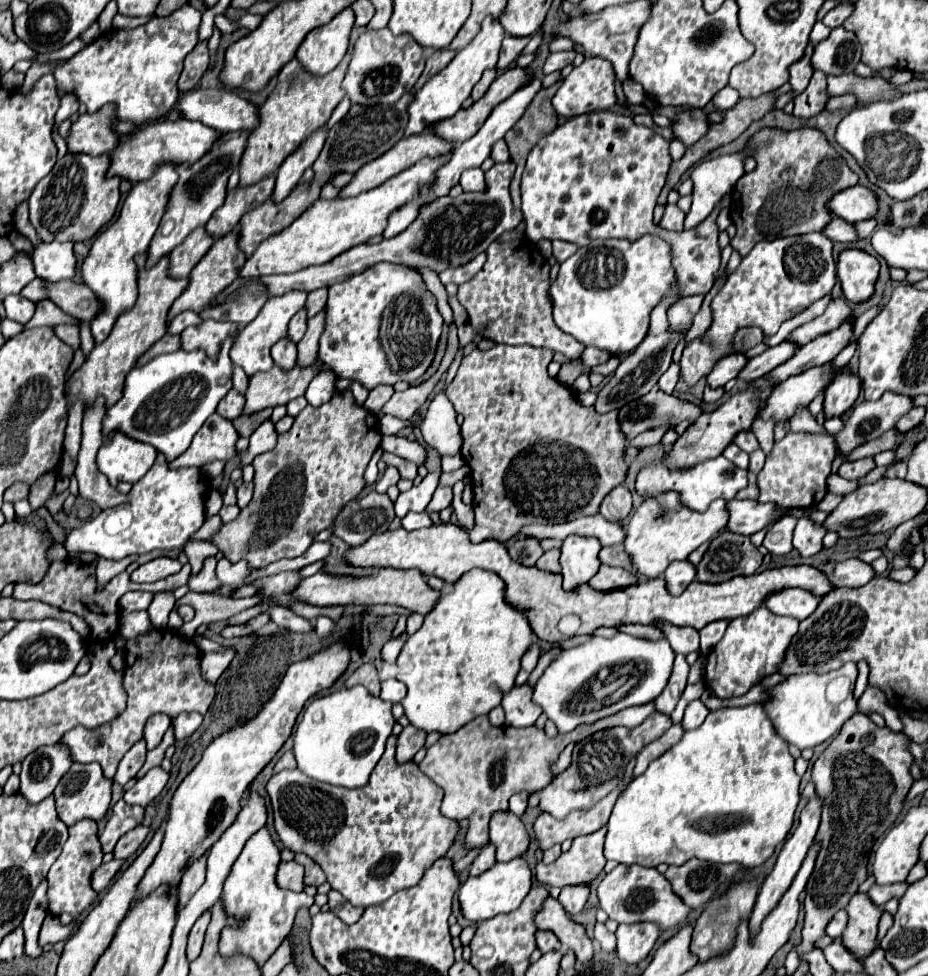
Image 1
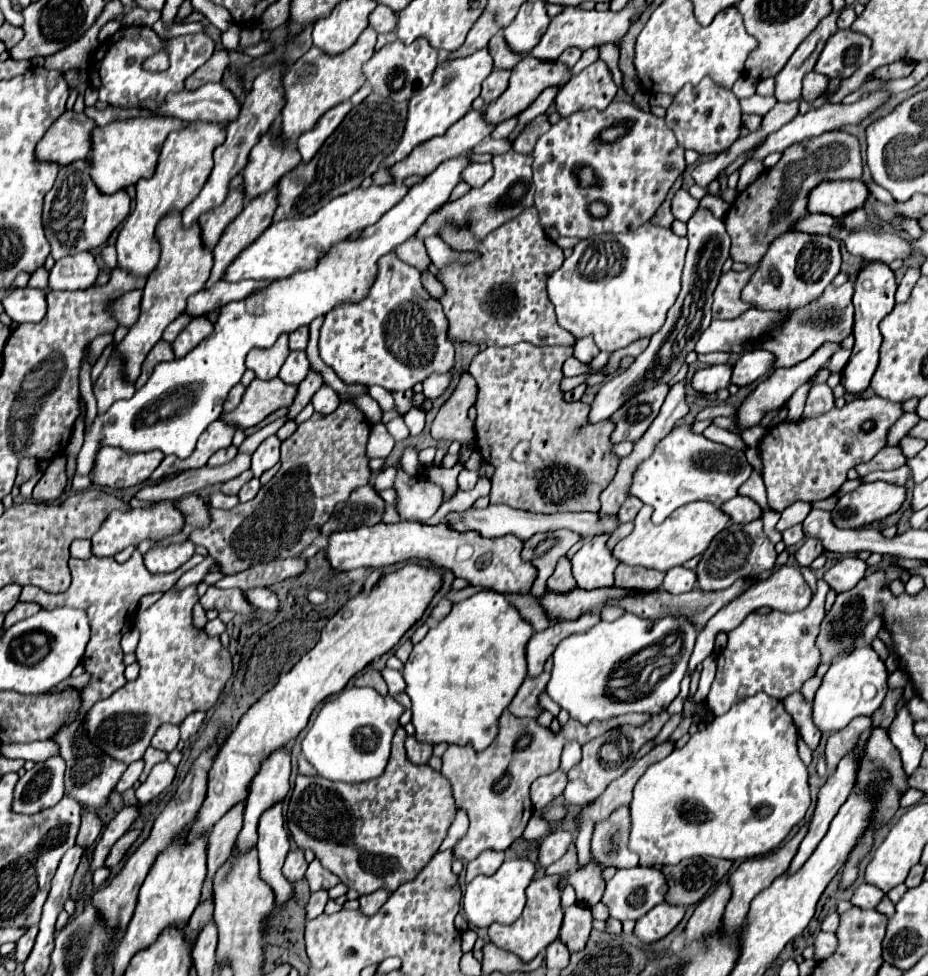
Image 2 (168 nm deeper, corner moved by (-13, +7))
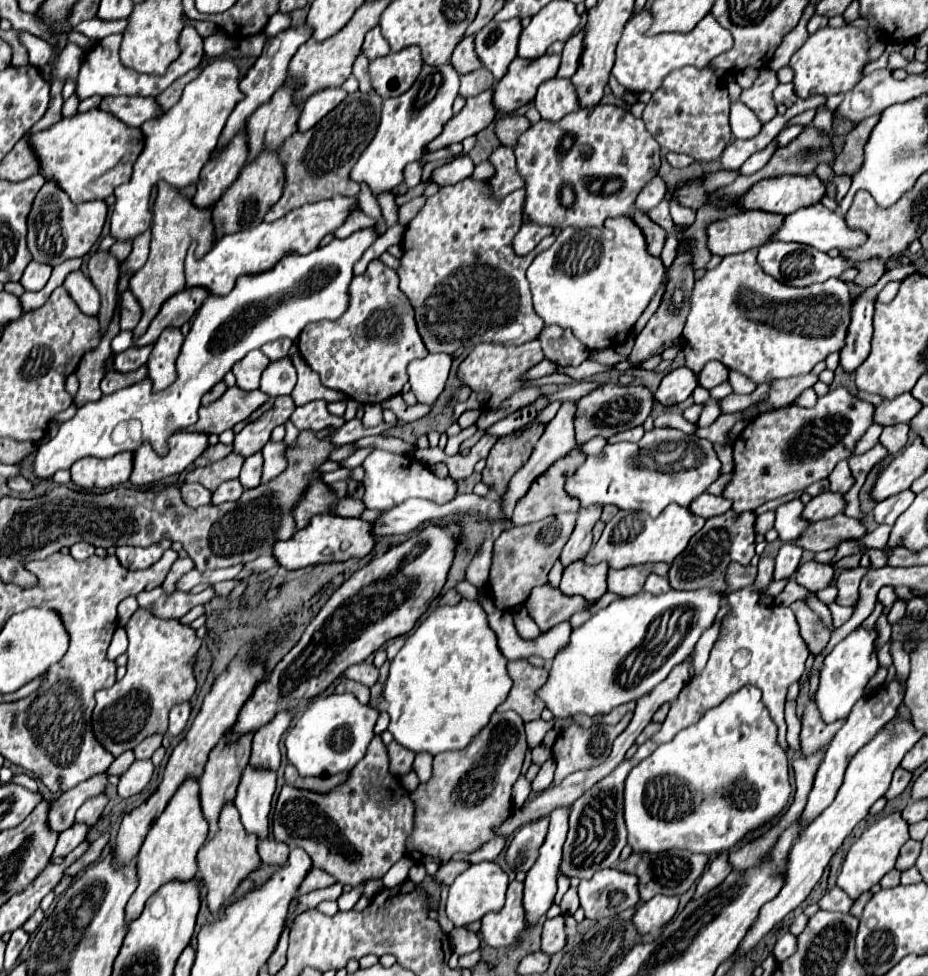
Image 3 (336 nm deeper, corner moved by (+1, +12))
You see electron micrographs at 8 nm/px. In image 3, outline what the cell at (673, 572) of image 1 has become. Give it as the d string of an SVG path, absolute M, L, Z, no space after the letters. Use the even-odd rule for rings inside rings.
M650 574L648 580L646 580L646 584L644 584L644 590L658 596L658 594L668 592L668 590L670 590L670 584L668 584L666 578L662 578L662 576L658 576L658 574Z

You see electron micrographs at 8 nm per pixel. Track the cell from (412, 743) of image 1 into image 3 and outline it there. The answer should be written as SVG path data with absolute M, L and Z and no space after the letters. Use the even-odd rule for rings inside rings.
M392 742L388 746L388 760L390 760L390 774L396 776L396 778L402 778L404 774L408 774L412 770L414 752L408 752L400 744Z

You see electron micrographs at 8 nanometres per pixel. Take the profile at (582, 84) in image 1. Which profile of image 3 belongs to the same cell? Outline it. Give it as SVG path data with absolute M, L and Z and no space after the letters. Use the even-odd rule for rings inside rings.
M552 78L538 88L534 106L542 120L560 120L562 116L578 110L578 98L570 80Z

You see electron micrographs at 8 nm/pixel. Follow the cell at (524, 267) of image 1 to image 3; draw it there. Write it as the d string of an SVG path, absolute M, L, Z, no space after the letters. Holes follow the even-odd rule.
M472 178L440 188L434 196L426 198L426 204L412 218L402 236L402 258L396 268L400 290L414 308L416 326L428 352L444 352L452 356L458 348L474 348L480 342L518 346L538 338L544 328L542 318L538 318L532 308L526 270L536 254L552 246L554 236L546 236L530 254L516 256L512 250L512 238L522 226L524 190L510 192L502 200L490 200L490 196L482 196L482 188L486 188L486 182Z

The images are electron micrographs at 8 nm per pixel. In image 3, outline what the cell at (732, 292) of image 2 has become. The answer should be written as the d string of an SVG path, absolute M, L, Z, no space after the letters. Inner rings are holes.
M750 248L742 254L724 256L716 268L708 270L694 284L694 292L690 296L690 316L682 332L684 364L692 372L698 374L706 362L718 360L726 368L738 370L750 380L762 384L768 378L780 380L808 374L818 362L826 360L828 354L840 352L844 348L852 308L848 286L838 278L830 278L822 284L812 284L806 288L780 284L760 268L756 262L756 252L758 248Z

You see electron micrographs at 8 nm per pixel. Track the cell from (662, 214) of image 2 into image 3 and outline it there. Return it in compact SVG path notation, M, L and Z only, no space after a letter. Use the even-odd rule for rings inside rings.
M636 210L632 220L642 226L642 234L646 236L646 250L652 256L660 256L662 248L664 248L664 240L666 240L666 230L662 230L658 224L654 224L642 210Z

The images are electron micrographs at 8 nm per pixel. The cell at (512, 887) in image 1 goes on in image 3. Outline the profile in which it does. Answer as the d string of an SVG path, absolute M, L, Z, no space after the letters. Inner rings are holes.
M480 862L464 870L448 888L446 898L446 916L454 922L456 928L462 928L474 920L480 920L486 912L500 910L504 904L504 894L508 888L506 872L494 862Z

